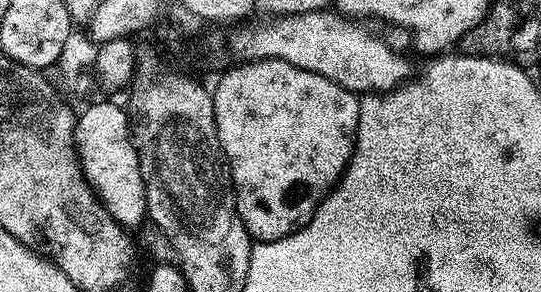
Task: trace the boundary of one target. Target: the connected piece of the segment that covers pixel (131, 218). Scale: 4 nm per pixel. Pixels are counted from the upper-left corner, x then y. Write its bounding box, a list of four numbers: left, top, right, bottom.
[75,102,148,228]

